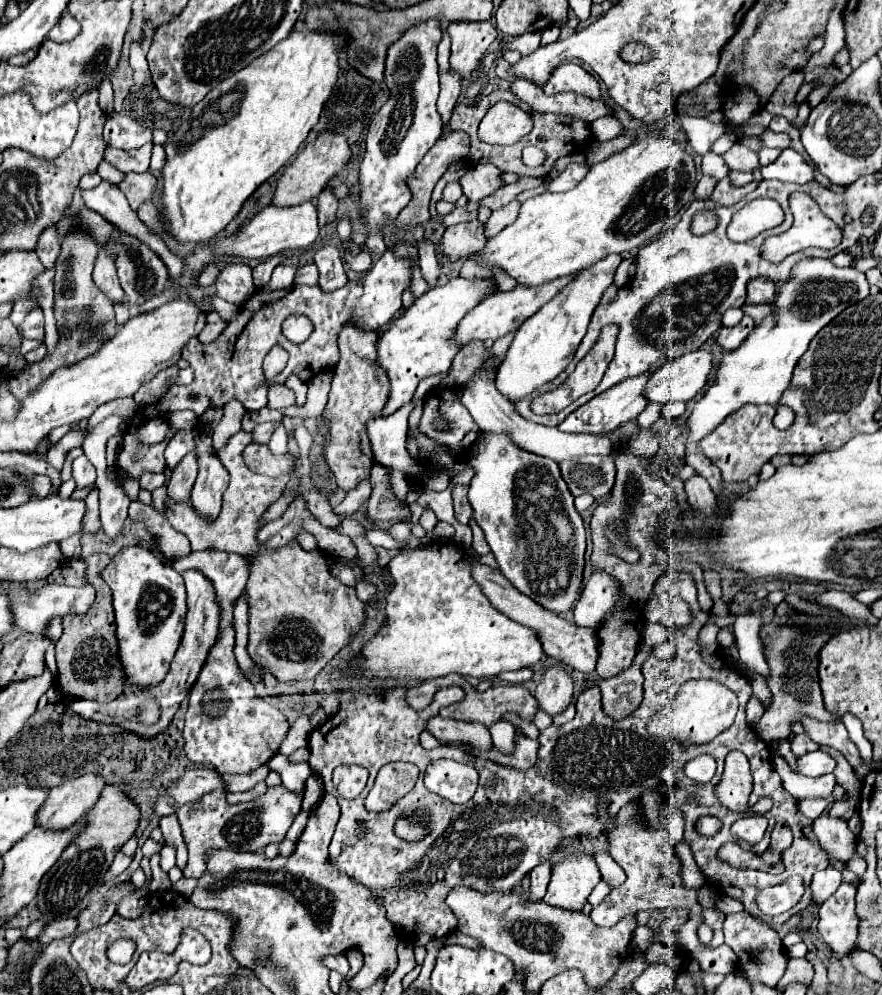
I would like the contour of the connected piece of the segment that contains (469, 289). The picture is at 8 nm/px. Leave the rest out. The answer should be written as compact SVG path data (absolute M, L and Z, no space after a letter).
M450 278L444 286L428 290L406 314L400 314L390 324L390 328L378 340L378 362L388 370L390 376L390 398L386 402L384 416L410 402L422 378L444 374L450 368L452 358L460 352L458 348L452 348L452 332L456 330L456 324L460 324L468 310L480 304L480 300L488 296L488 290L496 286L498 282L494 278Z

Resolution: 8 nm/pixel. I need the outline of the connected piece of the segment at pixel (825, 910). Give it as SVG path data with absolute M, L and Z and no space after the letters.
M844 872L840 888L820 906L818 932L824 942L840 956L846 956L858 936L858 916L854 912L854 894L856 888L850 886L856 876Z

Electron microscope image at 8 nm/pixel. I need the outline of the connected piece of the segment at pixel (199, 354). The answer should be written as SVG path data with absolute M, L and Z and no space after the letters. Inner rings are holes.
M386 250L372 270L368 270L366 278L350 280L346 286L334 290L334 292L322 292L320 286L292 286L264 292L254 292L242 306L240 314L232 324L210 344L200 344L196 338L192 338L182 348L182 358L194 368L194 382L190 386L174 386L160 398L160 412L166 416L172 410L184 410L190 408L196 412L196 416L202 416L208 404L224 406L228 400L236 398L244 404L246 410L260 410L268 404L266 394L270 384L284 384L284 380L290 374L296 374L302 382L308 382L314 374L322 372L324 368L334 368L338 362L338 332L340 326L352 316L360 328L366 330L378 330L386 324L390 324L396 314L400 312L400 300L402 294L410 288L412 282L412 258L404 256L398 258L394 250ZM290 314L304 314L314 324L314 332L308 340L302 344L290 342L282 334L282 322ZM272 346L282 346L288 354L288 366L280 376L274 376L266 384L266 376L262 372L262 360L270 352Z

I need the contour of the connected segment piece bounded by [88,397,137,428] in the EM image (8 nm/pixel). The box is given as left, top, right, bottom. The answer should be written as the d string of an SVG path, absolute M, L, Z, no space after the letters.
M133 397L117 398L100 405L88 418L88 427L94 427L110 415L116 414L123 418L131 418L136 413Z

